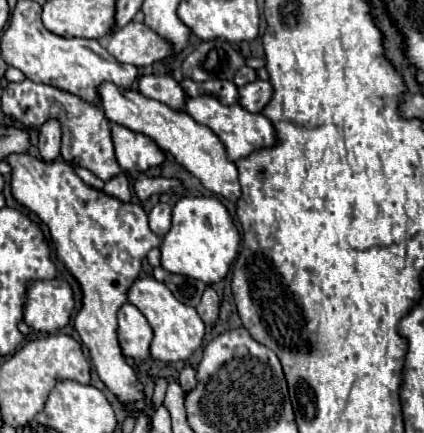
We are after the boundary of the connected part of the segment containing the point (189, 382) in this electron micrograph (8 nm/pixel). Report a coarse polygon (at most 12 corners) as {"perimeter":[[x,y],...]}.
{"perimeter":[[184,367],[178,383],[186,393],[196,385],[194,369]]}

